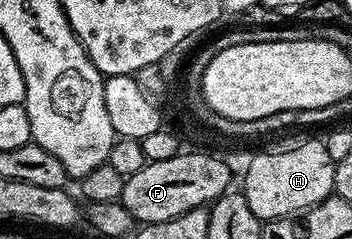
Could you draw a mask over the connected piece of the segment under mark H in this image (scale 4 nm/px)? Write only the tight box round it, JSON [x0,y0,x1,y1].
[242,139,336,221]

